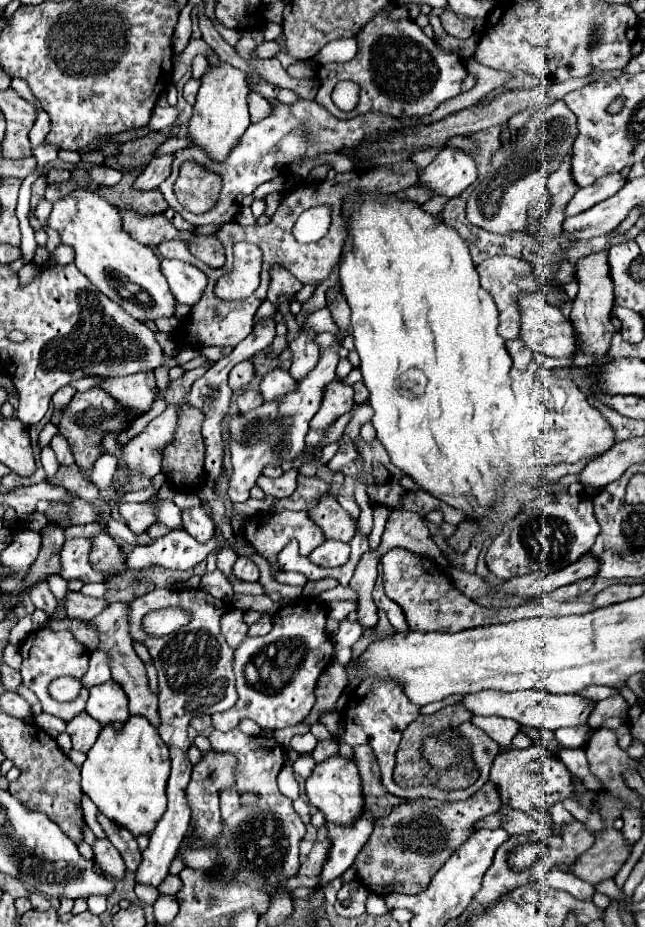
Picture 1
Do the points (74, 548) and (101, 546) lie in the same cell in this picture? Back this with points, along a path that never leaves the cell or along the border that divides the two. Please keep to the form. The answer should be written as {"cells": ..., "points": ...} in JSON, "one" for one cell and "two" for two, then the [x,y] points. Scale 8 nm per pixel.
{"cells":"two","points":[[92,540],[92,565],[95,565],[97,571],[112,572],[116,576]]}

